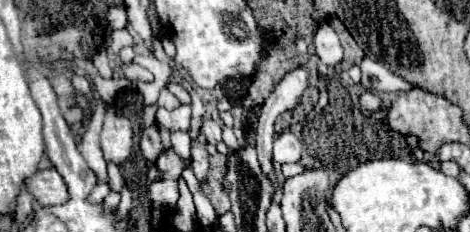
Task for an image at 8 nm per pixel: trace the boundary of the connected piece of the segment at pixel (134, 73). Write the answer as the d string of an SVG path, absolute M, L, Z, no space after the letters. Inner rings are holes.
M122 64L120 70L122 70L122 74L124 74L128 80L132 80L132 82L136 82L136 80L146 80L146 82L150 82L150 80L152 80L152 74L150 74L148 70L140 68L138 64Z

